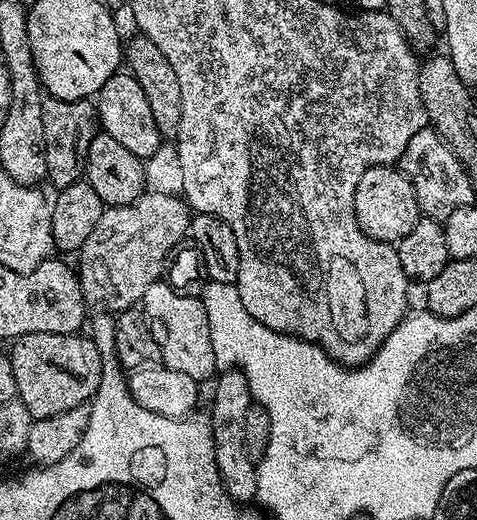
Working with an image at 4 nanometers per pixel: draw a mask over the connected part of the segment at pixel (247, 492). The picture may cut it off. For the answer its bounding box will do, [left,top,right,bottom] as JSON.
[209,370,257,502]

